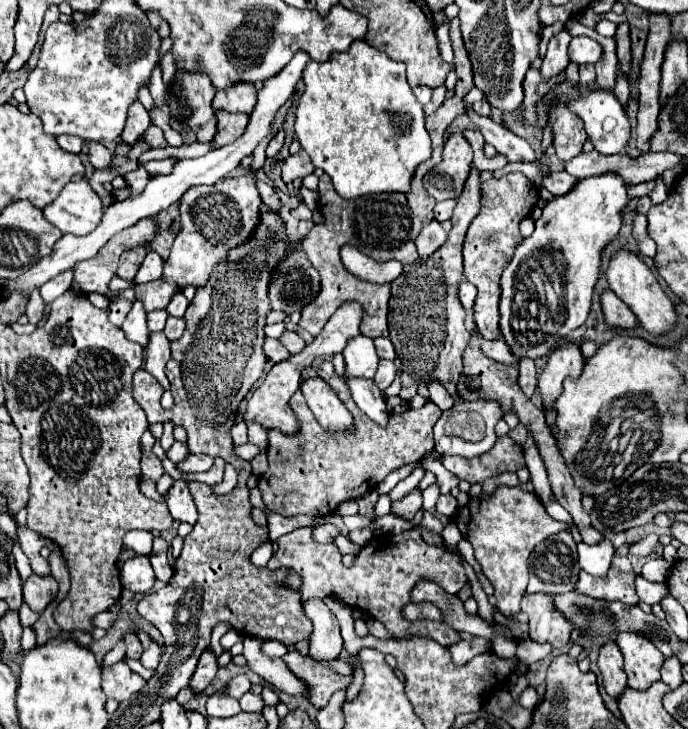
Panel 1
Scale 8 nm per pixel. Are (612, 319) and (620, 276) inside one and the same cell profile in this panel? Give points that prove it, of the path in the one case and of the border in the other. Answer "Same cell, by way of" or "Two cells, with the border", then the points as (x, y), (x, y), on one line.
Two cells, with the border (609, 288), (631, 309), (638, 323)

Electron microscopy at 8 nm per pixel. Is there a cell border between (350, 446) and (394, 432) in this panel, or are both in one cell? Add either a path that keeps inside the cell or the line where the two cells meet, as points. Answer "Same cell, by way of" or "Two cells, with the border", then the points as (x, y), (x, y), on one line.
Same cell, by way of (374, 446)

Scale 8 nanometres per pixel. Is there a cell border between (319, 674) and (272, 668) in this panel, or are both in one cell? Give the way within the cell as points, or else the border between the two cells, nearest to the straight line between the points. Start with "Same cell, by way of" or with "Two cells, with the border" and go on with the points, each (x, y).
Two cells, with the border (283, 658), (287, 667), (293, 672), (293, 675), (303, 680), (303, 683), (306, 683), (307, 696), (305, 698)

